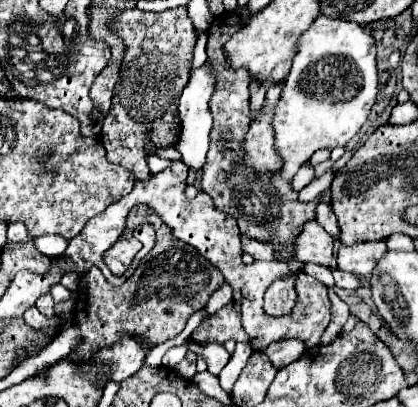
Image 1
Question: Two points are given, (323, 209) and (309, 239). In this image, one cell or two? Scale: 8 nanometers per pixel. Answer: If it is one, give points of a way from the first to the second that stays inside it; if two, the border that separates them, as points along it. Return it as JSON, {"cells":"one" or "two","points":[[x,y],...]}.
{"cells":"two","points":[[316,219],[318,221],[318,224],[322,226],[322,228],[326,230],[326,232],[335,241]]}

